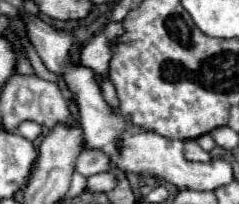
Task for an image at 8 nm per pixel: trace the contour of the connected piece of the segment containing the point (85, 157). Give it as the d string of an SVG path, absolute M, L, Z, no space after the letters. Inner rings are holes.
M84 147L84 151L78 157L76 171L87 178L96 173L106 173L110 171L110 157L106 153L100 153L100 149Z

